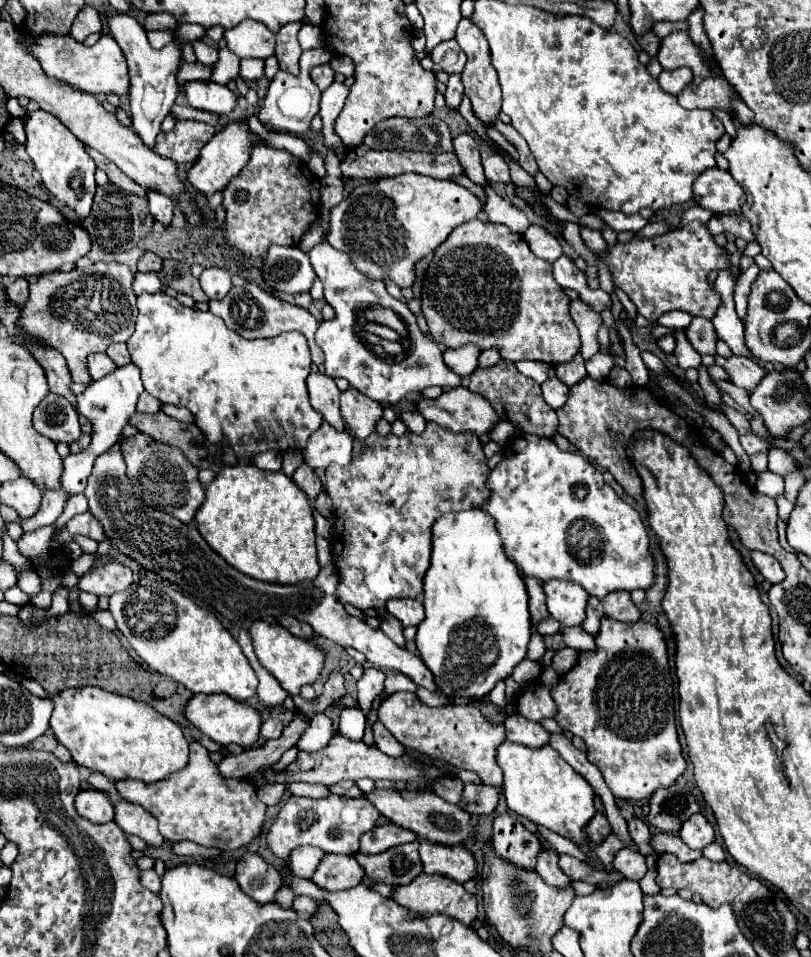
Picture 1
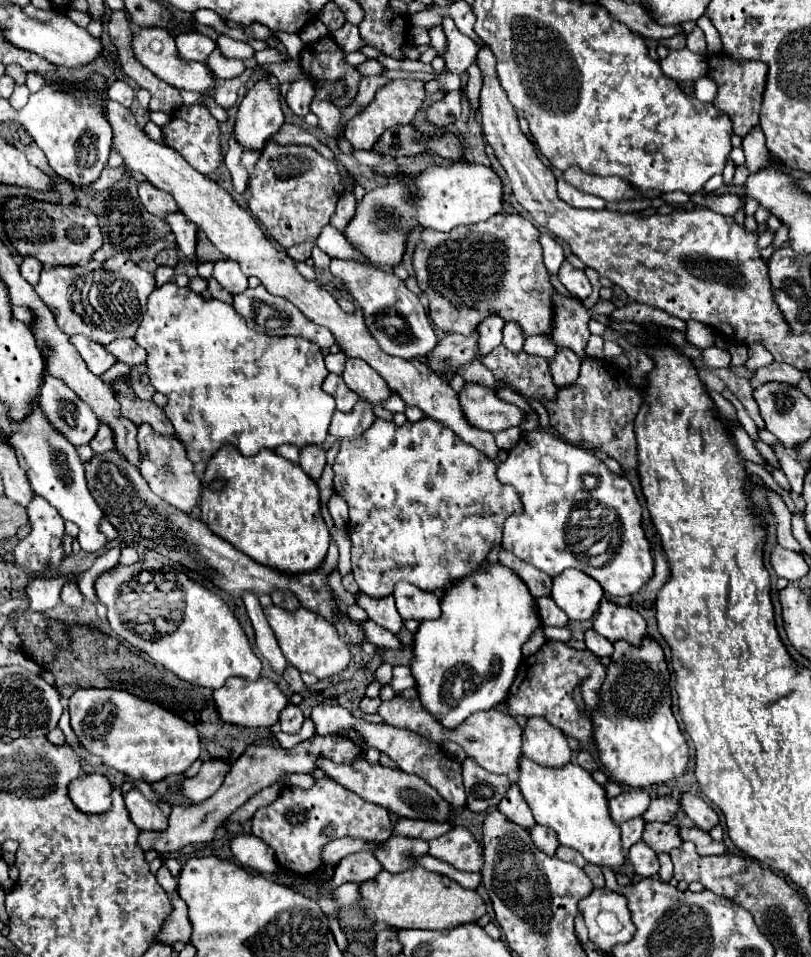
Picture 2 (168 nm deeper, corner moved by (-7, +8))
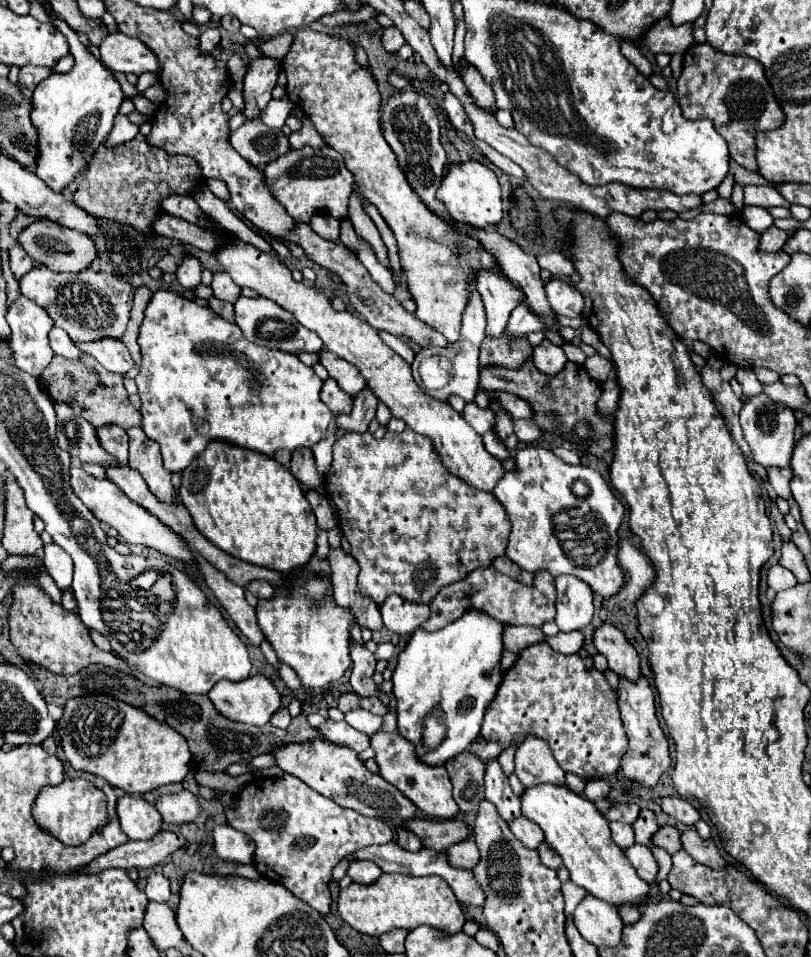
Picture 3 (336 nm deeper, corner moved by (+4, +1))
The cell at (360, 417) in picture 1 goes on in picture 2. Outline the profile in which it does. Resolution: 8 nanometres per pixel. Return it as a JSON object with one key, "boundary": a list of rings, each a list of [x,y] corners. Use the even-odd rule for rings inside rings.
{"boundary":[[[347,358],[343,380],[353,392],[359,394],[359,398],[371,404],[381,404],[391,396],[391,390],[385,380],[361,358]]]}

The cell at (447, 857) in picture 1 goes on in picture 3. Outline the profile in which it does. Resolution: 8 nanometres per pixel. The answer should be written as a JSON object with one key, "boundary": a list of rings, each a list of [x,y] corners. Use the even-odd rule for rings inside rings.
{"boundary":[[[464,839],[464,841],[458,841],[452,847],[448,847],[446,857],[448,857],[450,867],[454,867],[454,869],[472,869],[480,859],[478,847],[472,839]]]}

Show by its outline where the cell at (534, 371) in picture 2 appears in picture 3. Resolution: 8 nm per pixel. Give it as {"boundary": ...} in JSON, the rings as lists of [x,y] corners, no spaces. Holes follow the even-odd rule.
{"boundary":[[[486,337],[480,347],[480,367],[494,365],[506,369],[520,369],[530,357],[532,347],[528,339],[518,339],[518,343],[510,343],[506,337]]]}

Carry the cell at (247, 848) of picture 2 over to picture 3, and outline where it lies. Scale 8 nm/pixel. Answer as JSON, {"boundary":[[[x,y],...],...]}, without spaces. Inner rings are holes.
{"boundary":[[[230,825],[214,827],[214,849],[220,859],[238,865],[248,865],[254,861],[254,841],[248,835],[232,829]]]}

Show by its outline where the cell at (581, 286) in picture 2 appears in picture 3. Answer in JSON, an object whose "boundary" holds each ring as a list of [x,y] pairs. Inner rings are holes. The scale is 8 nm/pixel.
{"boundary":[[[562,279],[546,283],[546,297],[554,311],[564,317],[580,317],[584,309],[584,297]]]}

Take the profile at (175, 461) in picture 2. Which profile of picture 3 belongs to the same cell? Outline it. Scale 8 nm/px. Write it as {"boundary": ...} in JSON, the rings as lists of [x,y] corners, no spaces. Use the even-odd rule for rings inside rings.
{"boundary":[[[140,427],[128,429],[130,437],[130,467],[140,471],[148,489],[164,503],[176,501],[176,491],[172,487],[172,473],[164,469],[158,443],[150,441]]]}

